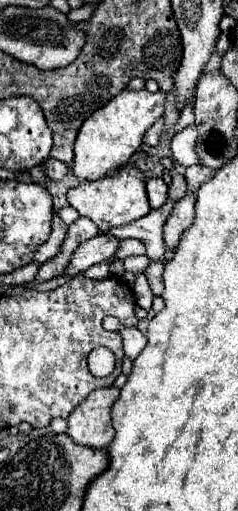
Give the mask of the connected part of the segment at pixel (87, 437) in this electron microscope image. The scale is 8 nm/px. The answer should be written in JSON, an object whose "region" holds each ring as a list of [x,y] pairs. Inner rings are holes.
{"region":[[[117,386],[97,388],[93,390],[85,402],[81,402],[69,420],[67,434],[83,446],[91,448],[107,448],[115,436],[113,424],[111,424],[111,406],[119,398]]]}

